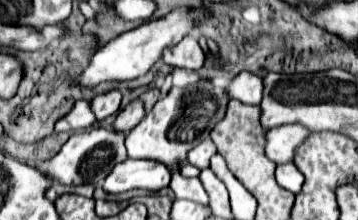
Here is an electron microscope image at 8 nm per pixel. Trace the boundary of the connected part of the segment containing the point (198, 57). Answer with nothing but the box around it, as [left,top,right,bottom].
[163,36,205,70]

